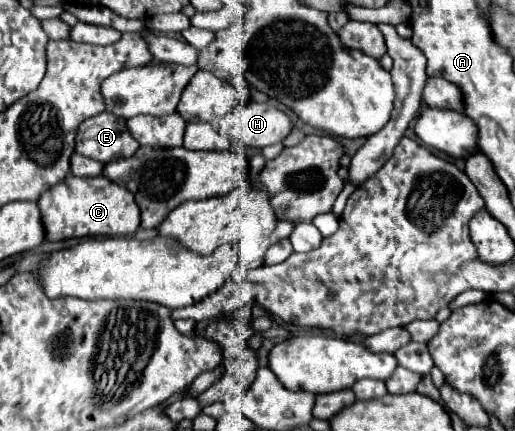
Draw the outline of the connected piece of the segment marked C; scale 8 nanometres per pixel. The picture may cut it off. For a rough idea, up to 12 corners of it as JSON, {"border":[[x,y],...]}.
{"border":[[71,167],[38,199],[48,241],[134,235],[140,207]]}

